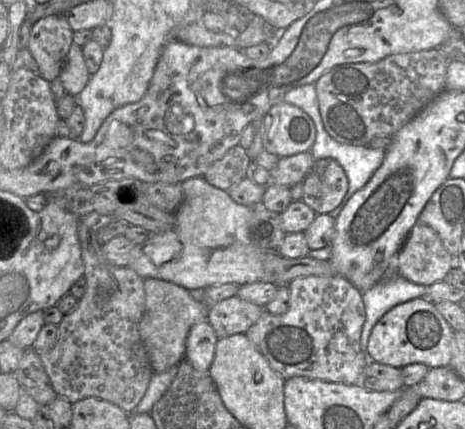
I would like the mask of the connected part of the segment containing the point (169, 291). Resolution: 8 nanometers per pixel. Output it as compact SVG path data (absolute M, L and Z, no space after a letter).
M144 279L146 295L145 311L139 323L140 339L145 347L153 373L159 374L178 364L185 357L186 341L190 329L197 323L208 320L209 307L198 302L189 291L172 282Z

